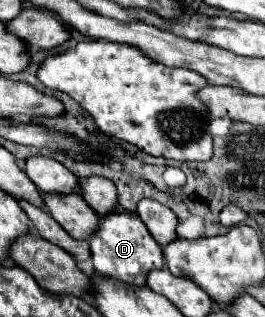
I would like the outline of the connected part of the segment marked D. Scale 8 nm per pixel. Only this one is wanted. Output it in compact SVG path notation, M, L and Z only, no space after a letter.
M116 210L100 222L98 232L90 238L90 250L98 276L112 278L116 282L124 282L138 288L146 286L146 276L150 270L164 268L164 254L160 244L152 240L152 234L140 218L134 218L124 210Z

